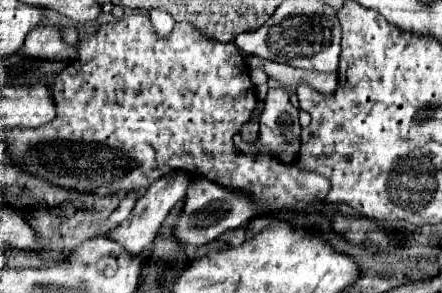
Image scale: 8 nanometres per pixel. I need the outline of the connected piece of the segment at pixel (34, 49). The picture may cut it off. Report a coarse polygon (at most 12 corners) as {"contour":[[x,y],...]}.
{"contour":[[59,26],[33,28],[19,54],[31,60],[73,60],[77,46]]}

